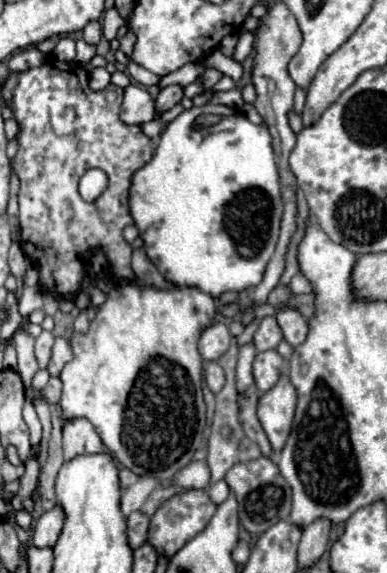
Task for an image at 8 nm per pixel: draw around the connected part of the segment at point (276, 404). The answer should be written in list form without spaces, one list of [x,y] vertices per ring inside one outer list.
[[[287,374],[281,376],[281,380],[259,398],[257,416],[261,420],[261,426],[273,446],[273,452],[279,454],[283,450],[283,444],[287,442],[287,436],[291,432],[291,422],[295,416],[295,388],[291,386]]]

